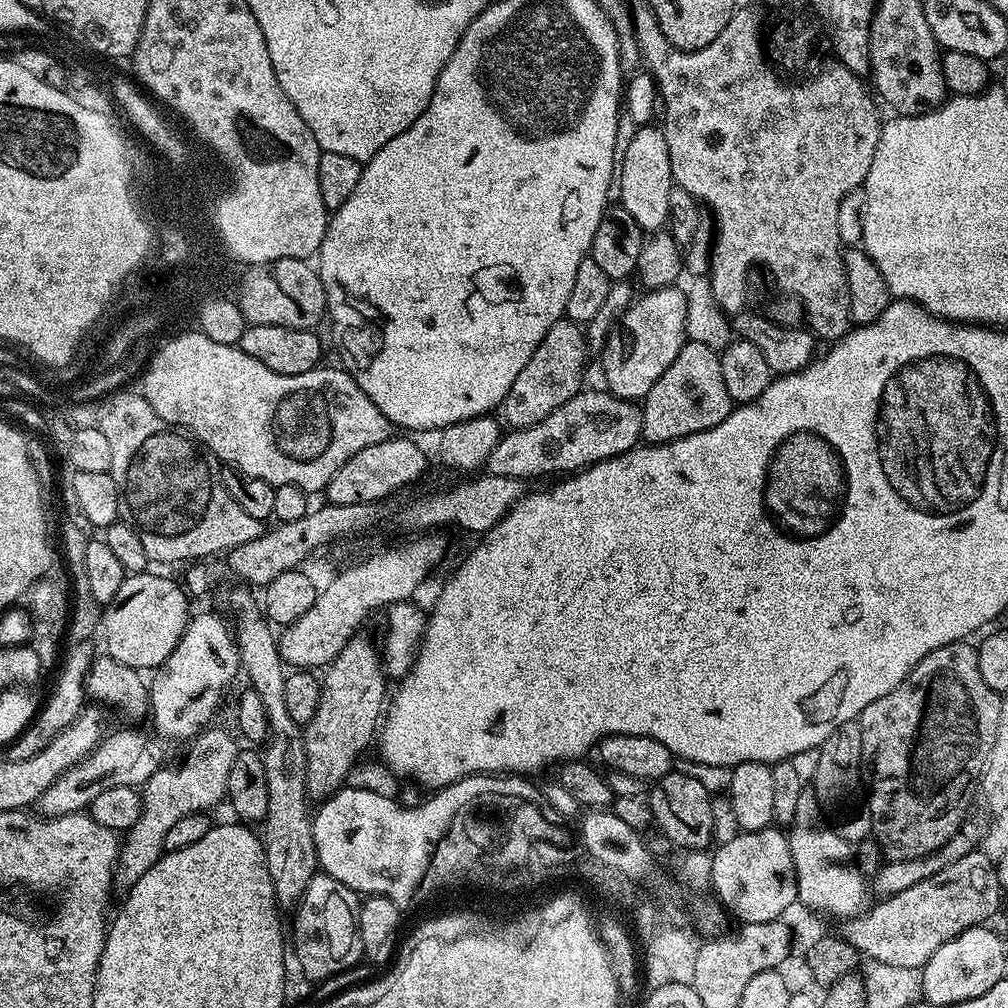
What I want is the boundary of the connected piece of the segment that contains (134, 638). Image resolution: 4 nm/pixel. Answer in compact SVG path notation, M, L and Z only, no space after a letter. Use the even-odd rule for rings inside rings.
M155 570L125 575L118 594L114 594L112 601L103 609L102 636L104 634L104 644L108 647L105 648L107 655L137 670L145 670L144 668L155 670L166 658L170 658L174 646L178 646L190 619L189 593L179 583L177 584L168 576L159 576Z

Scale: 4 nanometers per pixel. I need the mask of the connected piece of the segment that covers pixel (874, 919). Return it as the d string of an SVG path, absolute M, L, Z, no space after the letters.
M977 850L958 858L958 862L950 862L934 878L926 878L918 886L902 890L902 894L881 899L876 902L880 904L873 903L859 916L843 921L842 935L869 961L921 969L950 938L987 925L1000 908L1000 895L1002 889L993 857L987 851Z

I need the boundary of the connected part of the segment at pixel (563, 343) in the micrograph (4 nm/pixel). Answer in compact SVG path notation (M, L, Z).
M561 318L546 330L546 338L538 342L538 350L530 354L530 362L522 366L522 374L514 378L510 394L502 405L502 420L509 429L529 428L534 422L542 422L546 414L554 414L558 406L570 402L585 387L584 367L590 360L585 329L573 320Z

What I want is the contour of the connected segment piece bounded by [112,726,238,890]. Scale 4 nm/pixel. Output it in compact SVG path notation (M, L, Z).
M216 727L201 731L191 741L192 749L185 754L184 761L177 768L162 767L142 785L140 817L132 828L123 833L120 853L112 870L112 879L117 889L132 888L134 882L138 882L138 878L150 870L152 863L160 859L164 852L166 830L170 830L174 822L186 818L186 814L191 812L211 813L211 808L227 797L230 766L234 766L238 751L237 737Z

